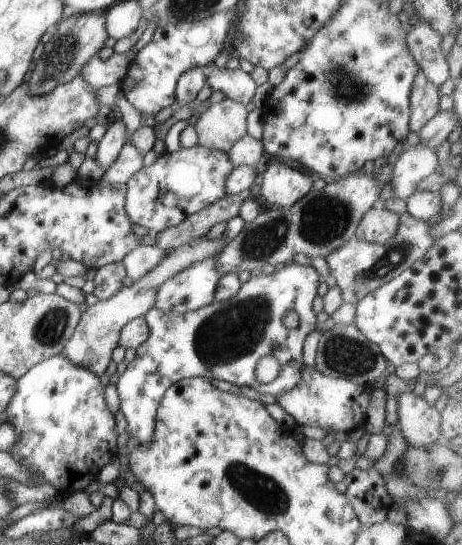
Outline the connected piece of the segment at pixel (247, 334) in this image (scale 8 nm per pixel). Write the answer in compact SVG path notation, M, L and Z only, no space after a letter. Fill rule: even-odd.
M289 263L279 271L274 270L270 275L250 276L245 283L241 283L239 291L225 301L212 301L208 305L203 305L195 311L173 315L172 313L161 313L159 309L151 307L143 316L149 335L147 339L139 345L135 351L133 361L129 361L119 379L116 388L119 396L119 410L125 419L125 432L122 439L135 438L137 447L147 445L153 437L155 429L155 415L161 397L164 392L182 378L210 377L216 380L223 380L235 386L252 387L257 392L270 394L277 397L289 389L293 389L301 381L304 365L302 360L302 346L305 337L318 324L315 313L313 313L312 301L316 296L319 284L319 275L310 265L297 265ZM292 309L299 317L299 325L295 329L287 329L281 324L281 315L285 311ZM271 355L279 363L279 374L275 379L267 384L258 384L253 377L255 365L261 357Z

